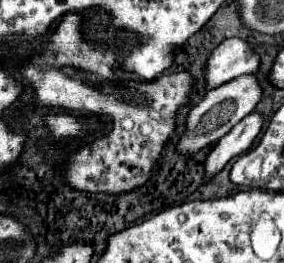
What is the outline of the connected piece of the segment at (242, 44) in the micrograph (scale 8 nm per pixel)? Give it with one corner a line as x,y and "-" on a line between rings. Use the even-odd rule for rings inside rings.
225,39
217,45
205,63
205,87
215,89
239,75
255,73
259,55
243,39

